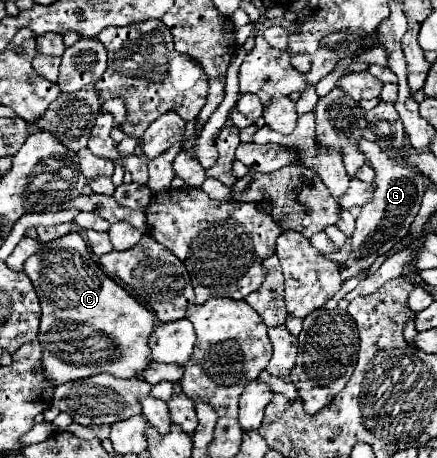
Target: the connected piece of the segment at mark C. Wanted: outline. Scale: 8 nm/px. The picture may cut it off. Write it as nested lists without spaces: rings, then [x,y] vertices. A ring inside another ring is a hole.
[[[69,232],[65,238],[43,242],[41,250],[25,260],[23,272],[31,278],[41,302],[39,342],[43,346],[43,370],[49,380],[65,384],[69,380],[81,380],[101,372],[109,372],[119,378],[141,376],[145,366],[151,362],[147,338],[153,332],[155,314],[145,310],[119,284],[103,274],[79,232]]]

